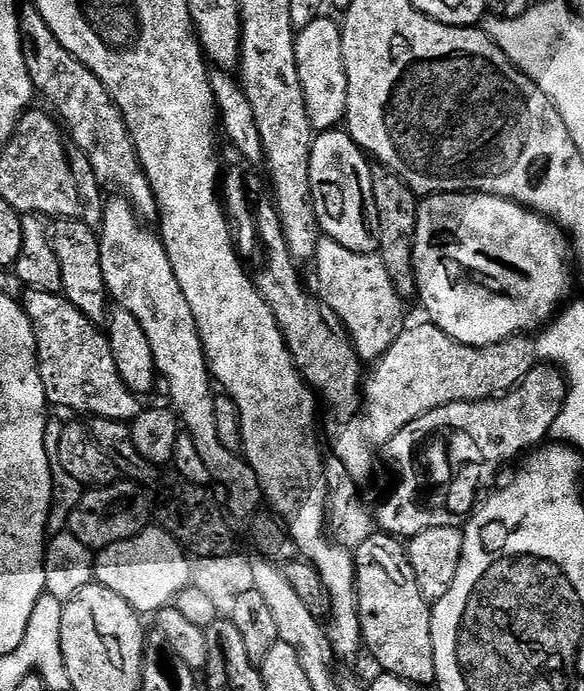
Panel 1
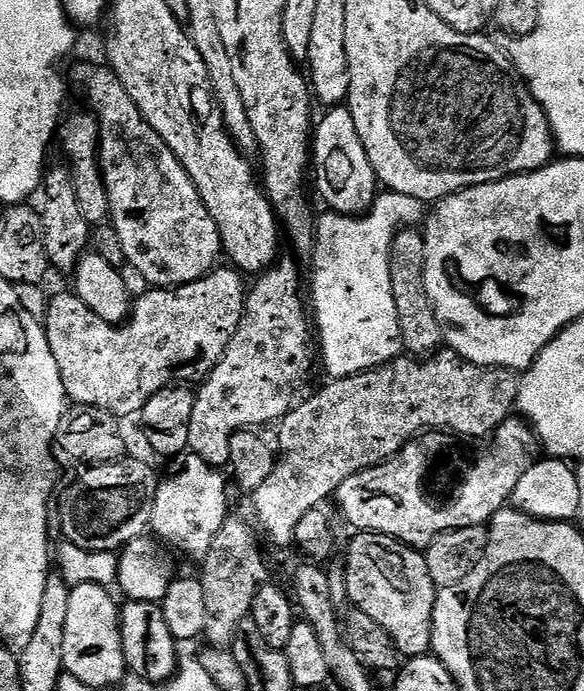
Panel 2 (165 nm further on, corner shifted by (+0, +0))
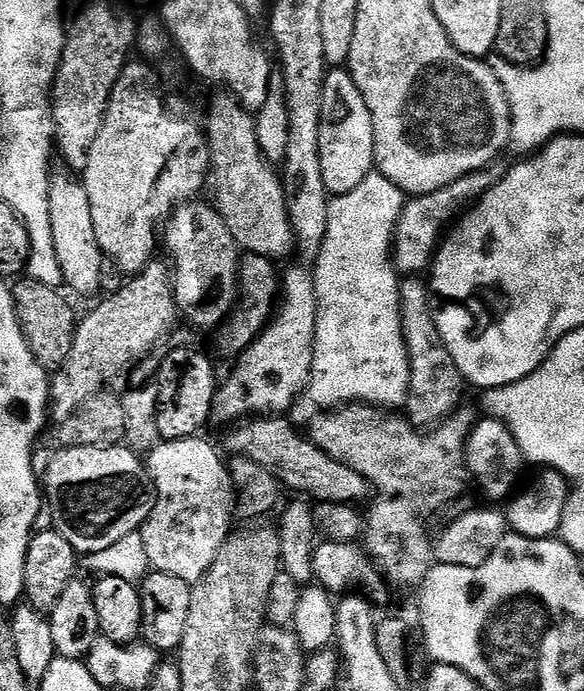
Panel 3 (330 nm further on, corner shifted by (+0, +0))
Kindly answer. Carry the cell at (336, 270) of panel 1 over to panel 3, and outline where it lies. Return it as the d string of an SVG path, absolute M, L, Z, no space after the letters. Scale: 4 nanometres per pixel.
M373 170L366 178L362 178L362 183L359 186L354 186L354 190L350 190L341 196L332 196L328 202L328 221L326 222L326 238L322 242L322 250L316 256L314 265L314 275L316 277L316 297L318 298L318 318L316 319L316 333L314 334L314 362L312 363L312 376L308 379L308 387L306 396L309 396L314 403L317 404L317 409L320 410L335 410L346 404L371 404L381 410L400 410L408 403L408 387L410 386L410 370L408 369L408 351L404 345L404 335L402 334L402 322L400 321L400 280L398 273L392 262L392 238L396 235L396 223L402 214L406 203L406 194L398 186L394 186L394 182L390 182L390 178L386 178L379 170Z

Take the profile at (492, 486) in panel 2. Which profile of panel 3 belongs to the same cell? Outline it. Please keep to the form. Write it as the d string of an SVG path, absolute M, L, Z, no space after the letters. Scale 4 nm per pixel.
M277 414L267 418L252 418L247 422L240 422L231 429L224 444L229 448L233 457L246 456L273 474L281 485L285 484L292 492L301 492L312 502L322 504L355 505L366 493L366 485L350 466L339 464L330 454L326 454L311 439L284 420L283 415Z

